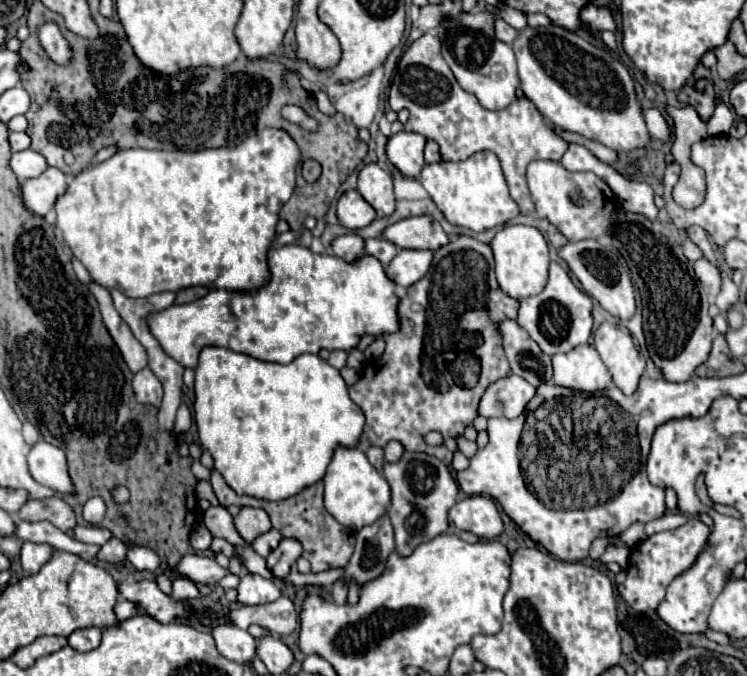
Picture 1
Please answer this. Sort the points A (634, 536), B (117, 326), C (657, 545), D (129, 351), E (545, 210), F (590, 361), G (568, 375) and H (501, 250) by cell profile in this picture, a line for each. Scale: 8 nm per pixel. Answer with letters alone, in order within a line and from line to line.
A
B D
C
E
F G
H

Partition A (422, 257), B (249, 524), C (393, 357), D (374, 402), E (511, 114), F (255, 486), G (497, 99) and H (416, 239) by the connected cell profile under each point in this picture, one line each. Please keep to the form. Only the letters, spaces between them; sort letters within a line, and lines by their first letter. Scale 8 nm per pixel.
A
B
C D
E
F
G
H

